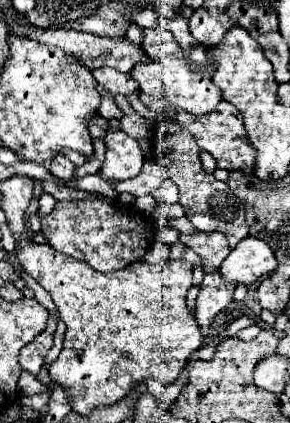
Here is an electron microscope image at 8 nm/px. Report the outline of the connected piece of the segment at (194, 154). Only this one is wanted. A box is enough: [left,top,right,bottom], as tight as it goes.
[152,124,248,248]

